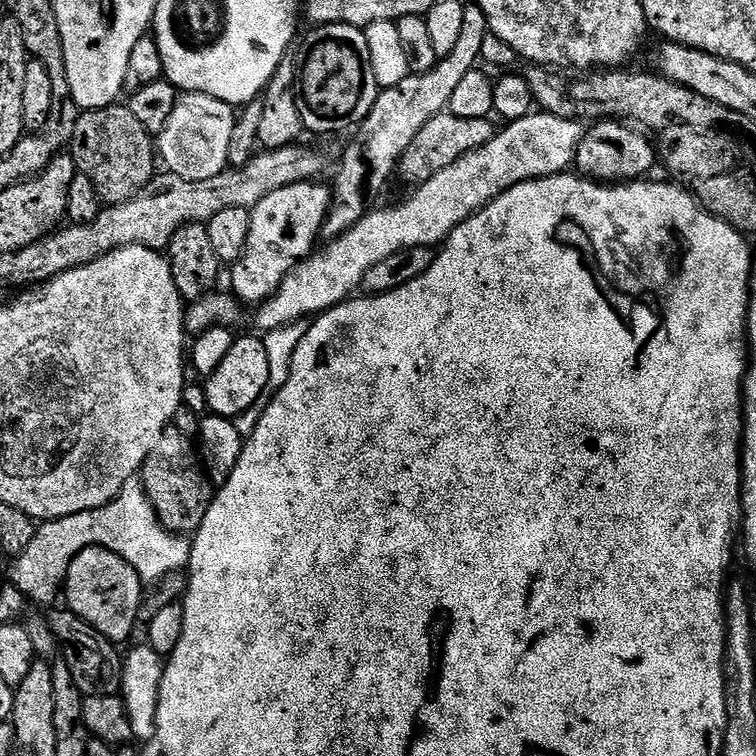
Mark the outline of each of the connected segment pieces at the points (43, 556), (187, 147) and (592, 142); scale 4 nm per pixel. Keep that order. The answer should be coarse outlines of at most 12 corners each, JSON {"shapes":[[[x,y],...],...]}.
{"shapes":[[[143,479],[106,506],[43,521],[6,576],[52,604],[73,558],[105,548],[144,582],[185,571]],[[183,93],[158,135],[167,171],[206,182],[229,167],[237,113]],[[601,119],[576,151],[579,175],[602,184],[647,177],[655,143]]]}

